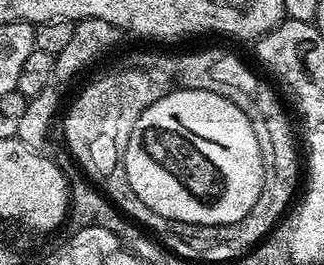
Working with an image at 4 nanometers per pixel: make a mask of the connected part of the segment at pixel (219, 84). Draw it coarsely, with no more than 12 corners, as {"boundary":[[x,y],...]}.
{"boundary":[[223,48],[169,50],[193,90],[249,118],[263,181],[253,210],[210,229],[231,248],[276,231],[301,188],[279,96]]}

